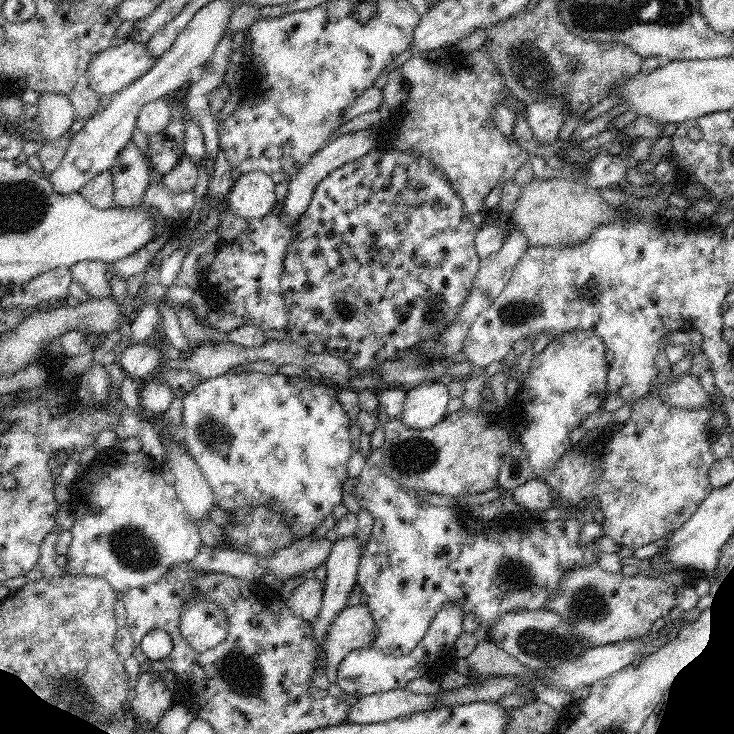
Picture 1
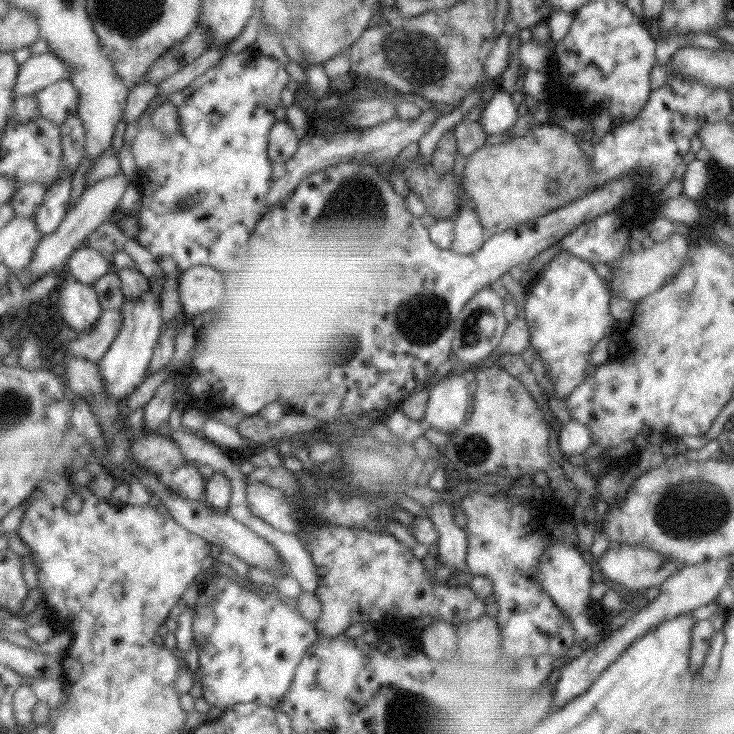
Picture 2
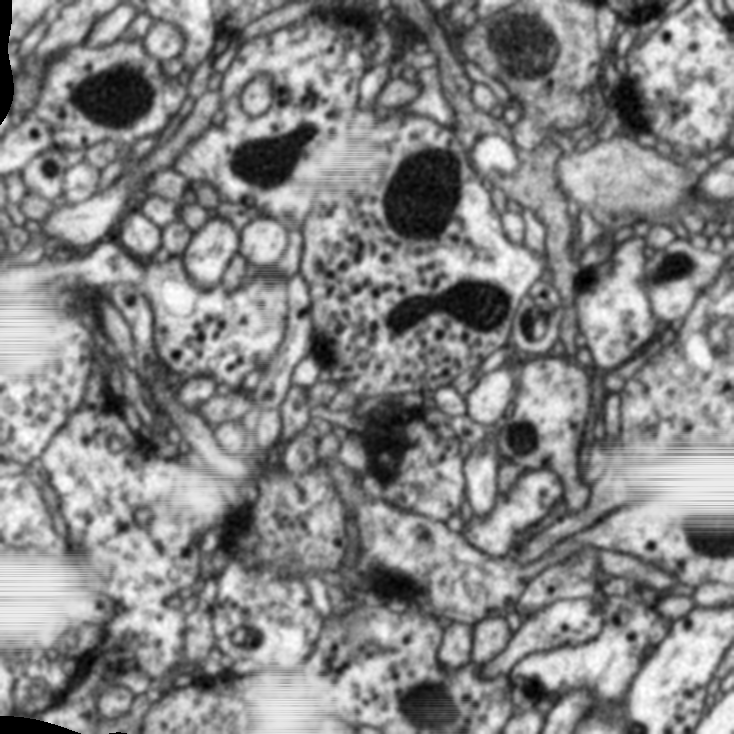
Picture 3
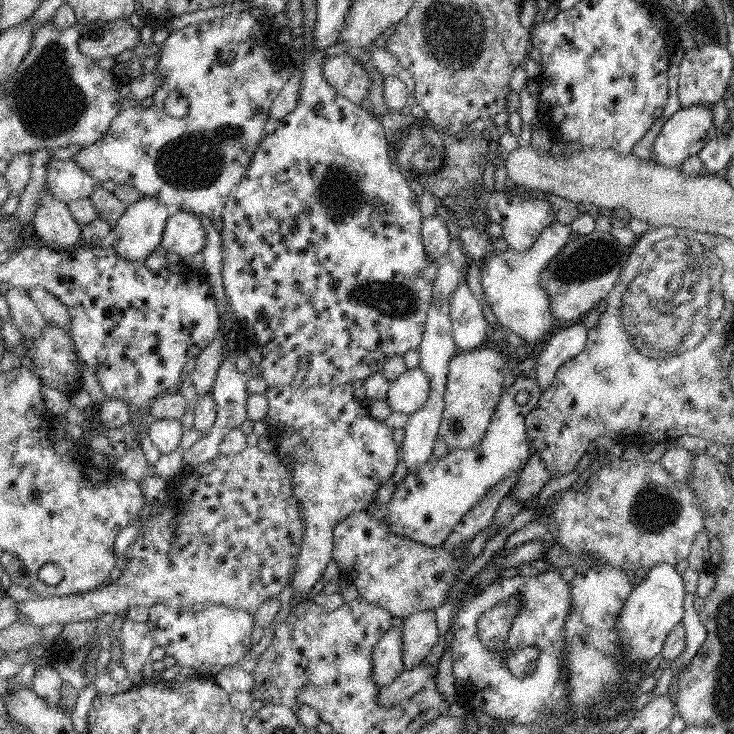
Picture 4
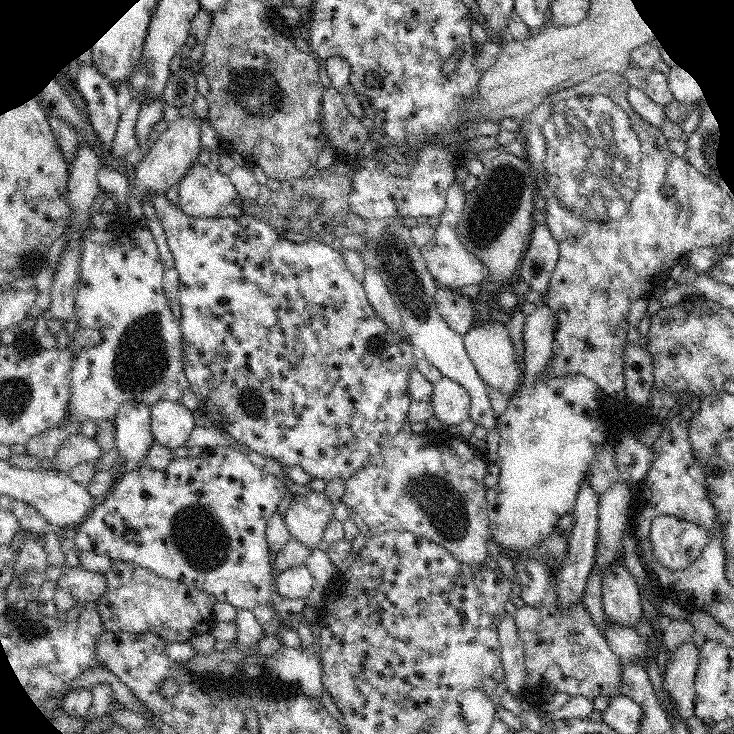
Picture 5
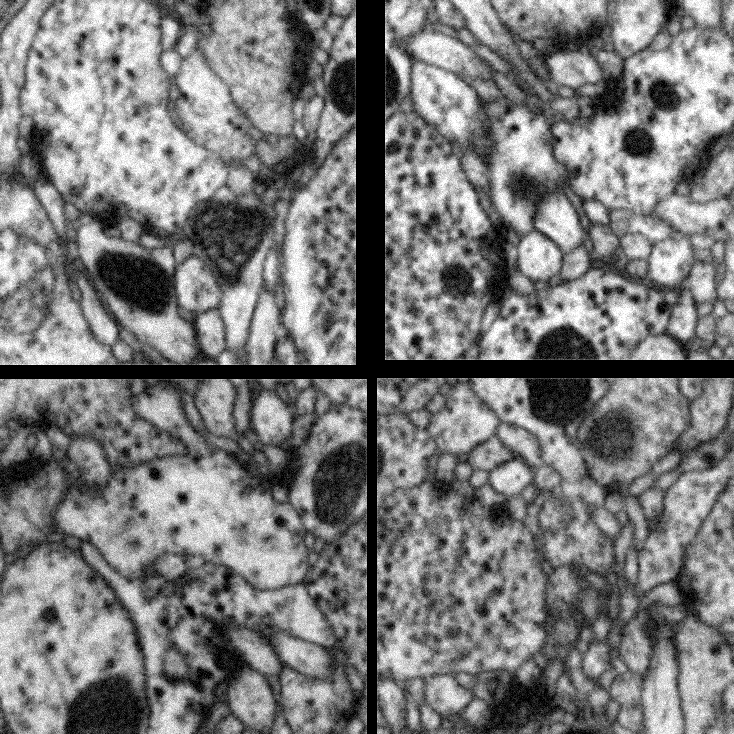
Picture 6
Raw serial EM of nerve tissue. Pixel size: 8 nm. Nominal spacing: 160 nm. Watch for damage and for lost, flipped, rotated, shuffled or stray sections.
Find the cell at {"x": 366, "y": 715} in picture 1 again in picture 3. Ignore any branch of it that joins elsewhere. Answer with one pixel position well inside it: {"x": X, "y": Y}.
{"x": 525, "y": 727}

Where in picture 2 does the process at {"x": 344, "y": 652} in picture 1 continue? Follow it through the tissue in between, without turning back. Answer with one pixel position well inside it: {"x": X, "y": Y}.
{"x": 481, "y": 641}

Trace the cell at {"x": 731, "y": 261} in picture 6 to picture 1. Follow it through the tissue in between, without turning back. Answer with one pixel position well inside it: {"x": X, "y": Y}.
{"x": 117, "y": 68}

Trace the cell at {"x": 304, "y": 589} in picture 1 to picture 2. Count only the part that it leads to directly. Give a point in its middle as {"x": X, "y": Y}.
{"x": 440, "y": 641}

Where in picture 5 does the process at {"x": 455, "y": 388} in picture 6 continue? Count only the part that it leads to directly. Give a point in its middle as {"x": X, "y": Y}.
{"x": 307, "y": 514}

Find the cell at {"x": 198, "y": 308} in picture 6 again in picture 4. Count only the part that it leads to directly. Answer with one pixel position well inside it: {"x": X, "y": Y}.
{"x": 510, "y": 280}

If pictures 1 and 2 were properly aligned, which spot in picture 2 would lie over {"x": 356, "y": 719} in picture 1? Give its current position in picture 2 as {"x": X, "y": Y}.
{"x": 541, "y": 714}

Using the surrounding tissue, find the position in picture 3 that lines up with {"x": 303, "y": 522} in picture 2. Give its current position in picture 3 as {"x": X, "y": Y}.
{"x": 342, "y": 491}

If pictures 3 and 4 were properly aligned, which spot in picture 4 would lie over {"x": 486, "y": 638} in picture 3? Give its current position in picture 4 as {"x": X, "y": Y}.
{"x": 424, "y": 630}

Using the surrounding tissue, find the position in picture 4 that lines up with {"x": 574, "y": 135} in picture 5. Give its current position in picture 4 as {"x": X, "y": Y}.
{"x": 672, "y": 271}

